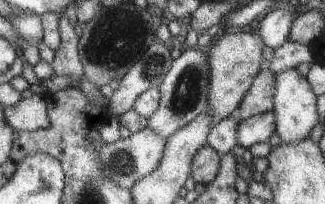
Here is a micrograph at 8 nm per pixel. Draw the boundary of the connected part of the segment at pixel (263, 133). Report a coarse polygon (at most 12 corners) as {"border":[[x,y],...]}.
{"border":[[274,111],[239,120],[237,141],[249,149],[277,132]]}

